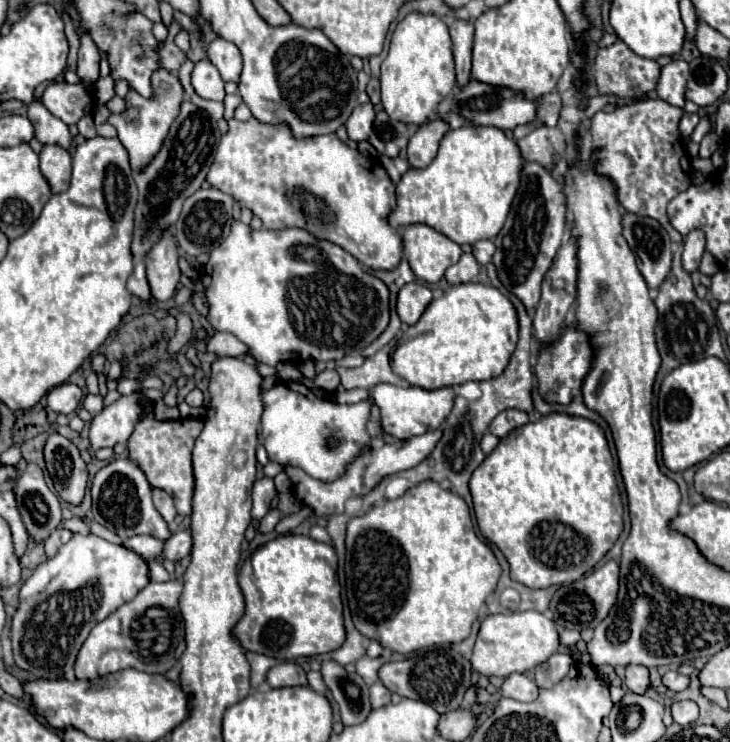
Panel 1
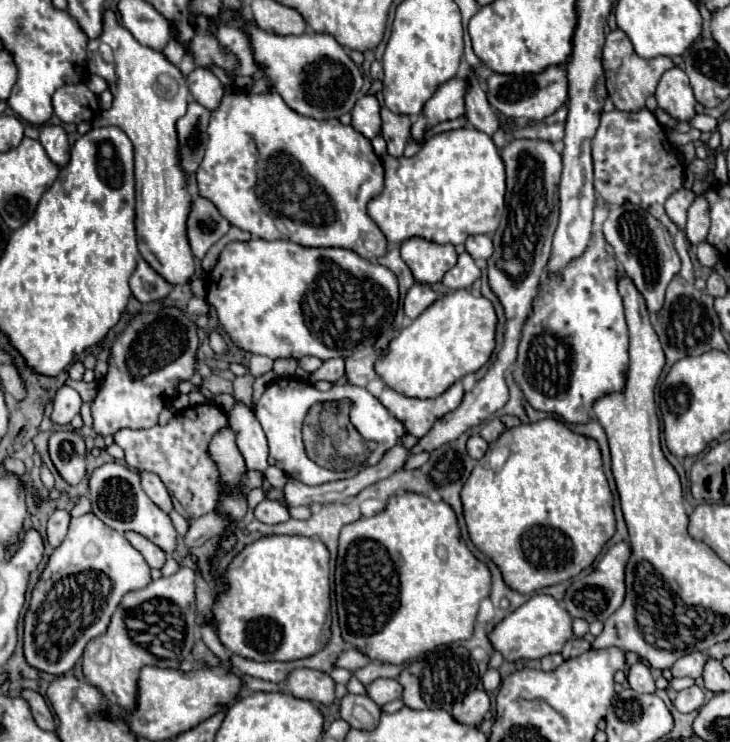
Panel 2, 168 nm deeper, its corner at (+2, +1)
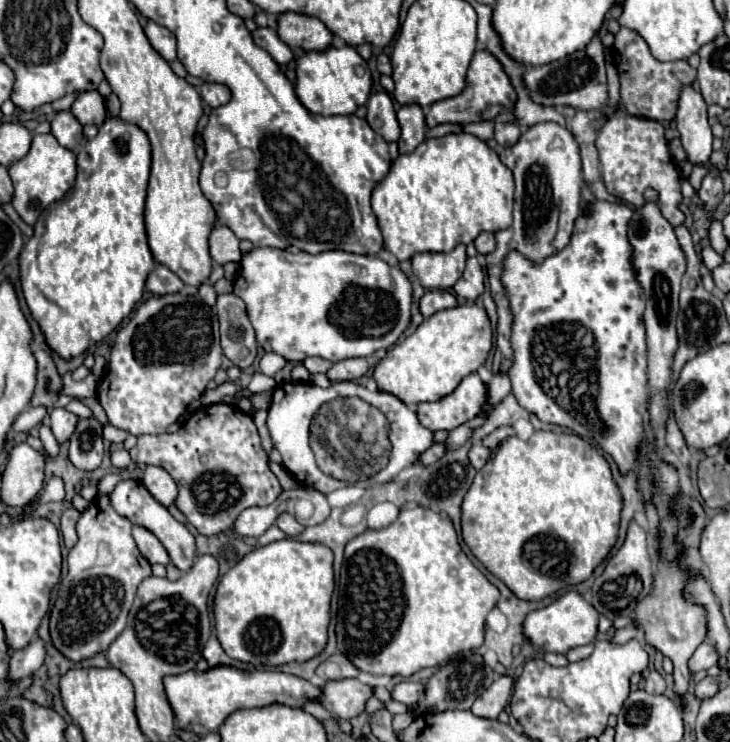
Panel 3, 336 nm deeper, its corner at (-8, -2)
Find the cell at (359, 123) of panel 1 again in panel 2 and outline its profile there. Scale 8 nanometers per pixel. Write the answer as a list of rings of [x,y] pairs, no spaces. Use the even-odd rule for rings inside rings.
[[[362,96],[352,108],[352,126],[366,138],[376,138],[380,134],[380,106],[376,96]]]

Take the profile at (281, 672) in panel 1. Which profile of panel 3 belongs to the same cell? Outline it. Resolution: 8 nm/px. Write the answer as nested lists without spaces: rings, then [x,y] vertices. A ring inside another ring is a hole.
[[[340,679],[326,681],[322,687],[322,695],[318,703],[340,719],[356,717],[364,711],[366,699],[372,695],[372,687],[360,683],[358,679]]]

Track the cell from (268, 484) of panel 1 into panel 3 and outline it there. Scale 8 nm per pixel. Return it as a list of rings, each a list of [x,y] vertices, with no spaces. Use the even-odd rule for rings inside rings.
[[[280,513],[278,519],[276,519],[276,525],[278,525],[288,537],[296,537],[296,535],[302,533],[302,529],[304,529],[304,527],[296,521],[296,517],[290,515],[290,513]]]

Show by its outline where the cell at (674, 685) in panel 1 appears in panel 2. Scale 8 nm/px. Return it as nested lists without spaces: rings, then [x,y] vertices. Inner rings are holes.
[[[690,652],[688,656],[682,656],[680,660],[676,660],[676,664],[672,666],[672,674],[674,678],[682,678],[682,676],[692,676],[698,678],[702,676],[706,664],[706,656],[700,652]]]

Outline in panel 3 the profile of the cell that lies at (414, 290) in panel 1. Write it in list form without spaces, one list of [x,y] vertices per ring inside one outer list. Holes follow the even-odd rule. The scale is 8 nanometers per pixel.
[[[434,289],[434,291],[426,291],[424,297],[420,299],[420,313],[426,317],[442,311],[442,309],[448,309],[448,307],[456,307],[456,297],[448,291],[440,291],[440,289]]]

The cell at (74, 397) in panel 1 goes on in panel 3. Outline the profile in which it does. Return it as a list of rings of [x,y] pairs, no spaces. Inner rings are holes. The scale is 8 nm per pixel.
[[[52,409],[52,413],[50,413],[50,419],[52,419],[52,425],[50,425],[50,429],[52,429],[52,433],[56,435],[58,443],[62,443],[62,441],[68,441],[68,439],[70,439],[70,435],[74,433],[74,429],[76,429],[78,415],[70,413],[68,409]]]

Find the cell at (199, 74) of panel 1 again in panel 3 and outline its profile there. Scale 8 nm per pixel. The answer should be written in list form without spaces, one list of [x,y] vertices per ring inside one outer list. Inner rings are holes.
[[[204,83],[200,87],[200,97],[204,99],[206,105],[210,107],[220,107],[230,101],[230,89],[220,83]]]

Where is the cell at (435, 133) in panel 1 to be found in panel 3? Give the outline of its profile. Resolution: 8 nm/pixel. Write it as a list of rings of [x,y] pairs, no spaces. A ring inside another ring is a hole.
[[[480,49],[470,63],[470,69],[466,73],[466,87],[462,93],[450,99],[436,101],[426,109],[426,125],[436,127],[442,123],[474,123],[474,121],[492,121],[502,111],[512,111],[512,105],[516,101],[516,93],[502,69],[502,65],[484,49]]]

